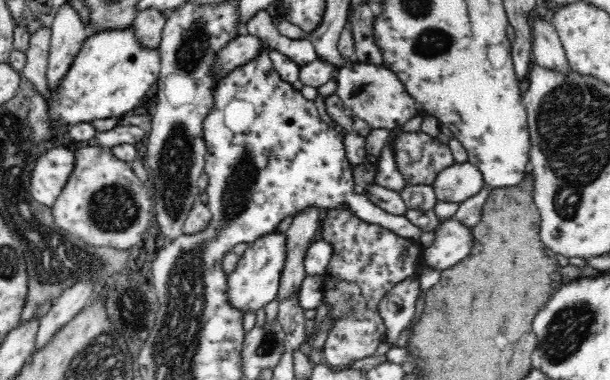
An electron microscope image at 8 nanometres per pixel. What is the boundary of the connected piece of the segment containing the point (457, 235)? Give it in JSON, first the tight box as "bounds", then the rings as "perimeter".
{"bounds":[421,216,472,270],"perimeter":[[[454,216],[441,221],[441,225],[436,233],[434,242],[429,248],[422,248],[421,258],[426,265],[436,270],[446,270],[452,268],[454,264],[458,264],[464,256],[470,254],[470,248],[472,248],[472,232],[471,229],[462,225],[460,221],[454,219]]]}

